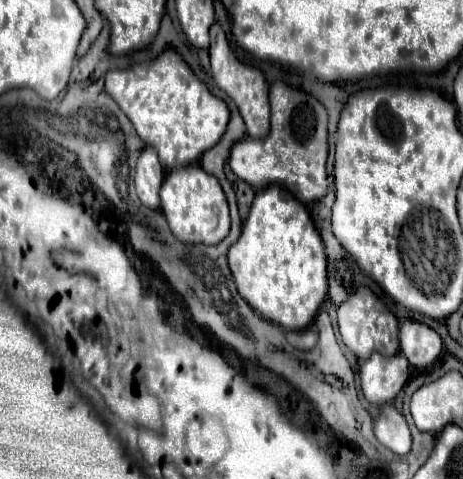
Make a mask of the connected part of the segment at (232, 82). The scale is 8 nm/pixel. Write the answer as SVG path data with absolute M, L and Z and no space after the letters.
M215 23L211 27L211 47L209 47L209 53L211 53L211 75L213 75L213 81L219 89L223 89L239 107L243 119L245 119L245 125L247 125L247 133L251 137L265 137L269 133L269 87L267 87L267 81L263 77L263 73L255 67L249 67L249 65L241 65L235 57L235 53L231 51L229 47L229 41L227 41L227 35L221 27L221 23Z

